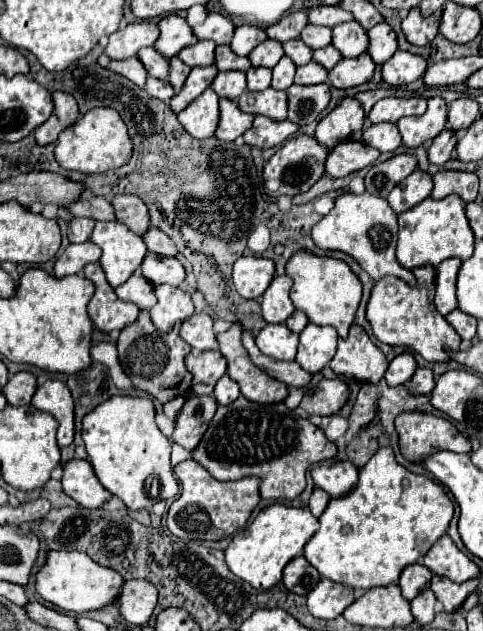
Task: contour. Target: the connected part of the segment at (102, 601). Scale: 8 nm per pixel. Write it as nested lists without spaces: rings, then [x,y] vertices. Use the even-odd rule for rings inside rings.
[[[50,550],[46,554],[46,562],[36,572],[36,592],[56,606],[60,606],[66,612],[88,612],[98,610],[106,604],[112,604],[116,600],[116,594],[120,594],[120,586],[124,584],[124,578],[106,566],[96,564],[88,554],[84,552],[62,552],[62,550]]]

